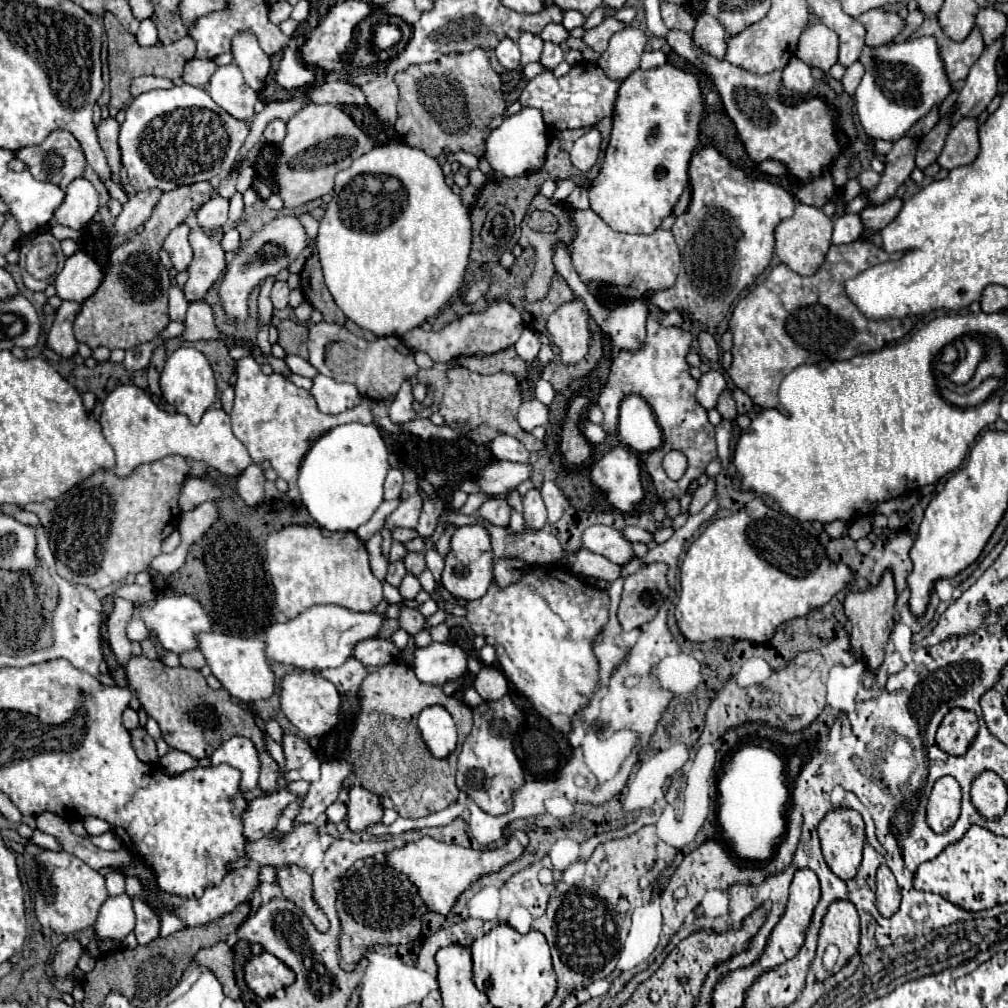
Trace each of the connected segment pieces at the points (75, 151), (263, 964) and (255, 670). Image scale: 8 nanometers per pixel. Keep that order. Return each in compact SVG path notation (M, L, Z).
M63 129L53 131L41 145L19 149L17 157L37 181L53 183L61 189L75 177L81 177L85 169L85 155L79 141Z
M263 951L245 963L245 983L263 999L271 997L277 989L283 989L293 981L295 973L271 953Z
M199 633L199 651L205 655L207 665L211 667L213 675L223 683L223 687L237 697L239 701L259 701L259 699L269 699L275 689L275 677L269 667L269 661L265 657L264 637L259 639L241 639L233 635L223 635L223 633Z

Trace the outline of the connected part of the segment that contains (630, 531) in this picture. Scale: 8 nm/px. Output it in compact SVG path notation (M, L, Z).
M629 525L629 527L625 527L621 533L623 533L623 537L625 537L627 541L631 541L631 543L641 541L641 543L648 544L653 540L653 533L641 529L641 527L637 527L637 525Z

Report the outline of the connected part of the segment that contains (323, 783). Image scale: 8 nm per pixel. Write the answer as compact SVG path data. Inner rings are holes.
M327 761L321 765L321 779L311 783L293 825L297 823L313 823L325 809L335 803L343 779L353 771L349 761Z

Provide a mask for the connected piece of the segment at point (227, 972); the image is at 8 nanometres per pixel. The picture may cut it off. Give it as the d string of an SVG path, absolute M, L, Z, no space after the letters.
M221 941L209 949L201 949L195 955L195 963L213 971L213 975L223 985L223 993L227 997L239 999L239 987L235 985L235 977L233 977L233 951L225 941Z

